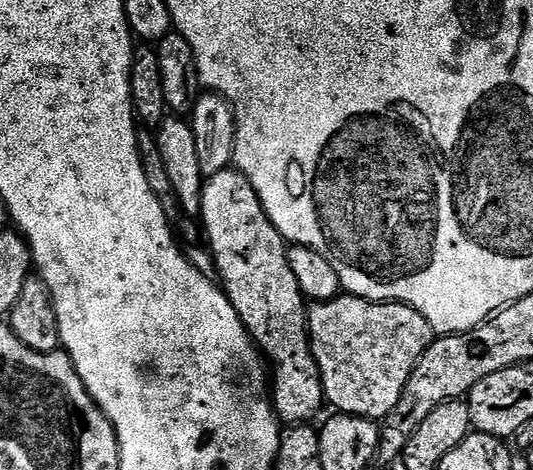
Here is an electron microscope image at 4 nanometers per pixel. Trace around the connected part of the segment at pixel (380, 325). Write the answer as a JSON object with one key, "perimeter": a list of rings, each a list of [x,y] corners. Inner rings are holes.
{"perimeter":[[[343,293],[327,302],[314,302],[308,310],[310,347],[316,364],[322,373],[322,393],[325,401],[334,405],[335,411],[355,414],[358,418],[385,419],[400,404],[404,388],[420,360],[436,335],[420,312],[403,302],[370,302],[355,294]]]}

